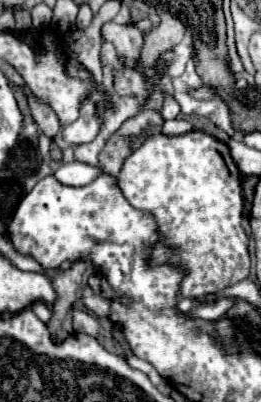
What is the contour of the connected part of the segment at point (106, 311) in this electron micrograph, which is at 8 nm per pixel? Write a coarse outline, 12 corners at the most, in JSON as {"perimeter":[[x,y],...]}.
{"perimeter":[[83,296],[81,303],[98,317],[108,317],[111,301]]}

